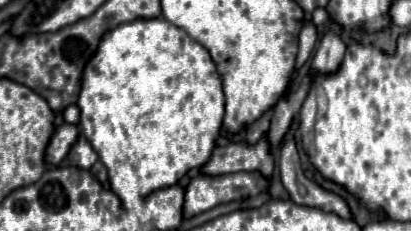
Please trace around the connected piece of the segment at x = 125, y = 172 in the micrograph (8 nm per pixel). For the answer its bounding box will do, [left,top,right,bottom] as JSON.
[77,17,225,207]

